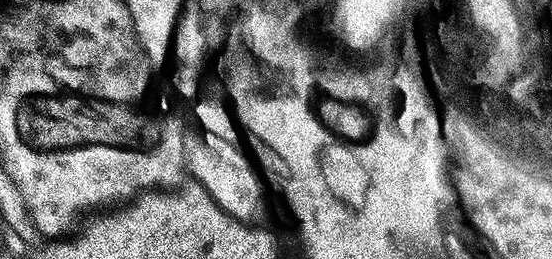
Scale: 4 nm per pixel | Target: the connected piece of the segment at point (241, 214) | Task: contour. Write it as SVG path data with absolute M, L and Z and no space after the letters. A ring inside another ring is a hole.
M201 130L187 144L187 168L197 184L205 187L214 202L239 221L257 222L264 209L264 183L251 158L233 141Z

